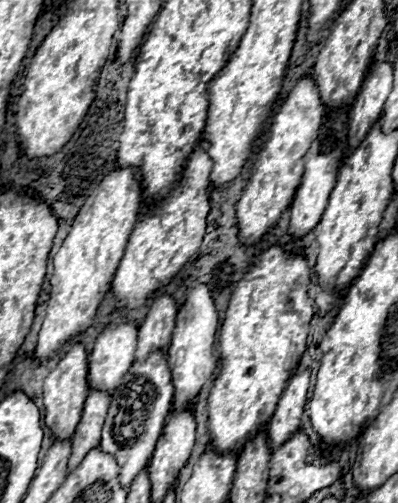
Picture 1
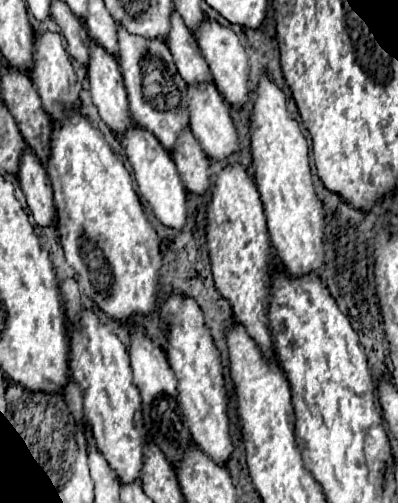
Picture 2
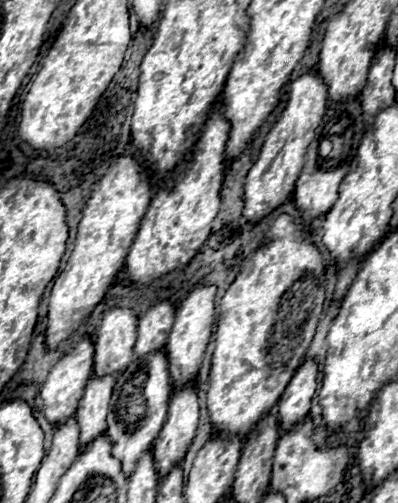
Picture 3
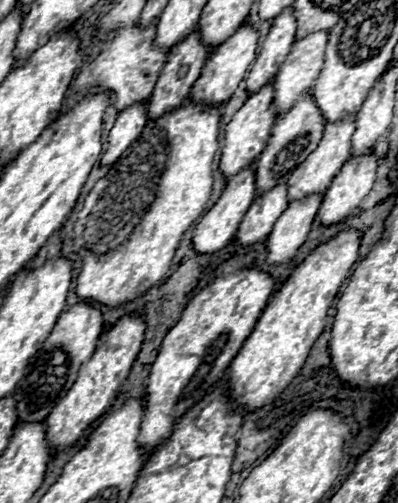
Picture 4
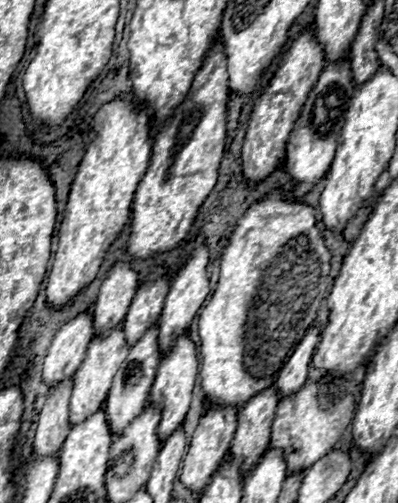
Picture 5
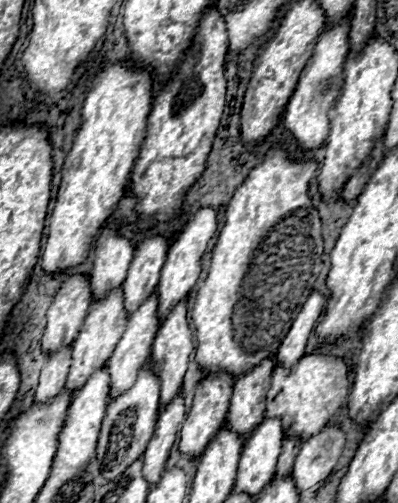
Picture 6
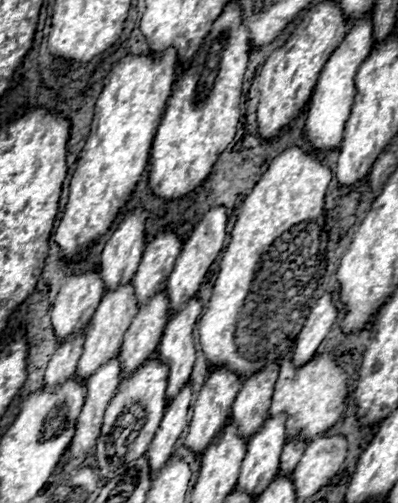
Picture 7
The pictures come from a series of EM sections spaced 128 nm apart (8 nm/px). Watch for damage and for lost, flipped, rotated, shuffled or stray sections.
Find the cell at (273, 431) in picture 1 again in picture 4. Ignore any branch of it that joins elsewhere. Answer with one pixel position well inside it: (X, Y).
(129, 122)

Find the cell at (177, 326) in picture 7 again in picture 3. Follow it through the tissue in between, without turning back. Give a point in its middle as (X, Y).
(183, 420)

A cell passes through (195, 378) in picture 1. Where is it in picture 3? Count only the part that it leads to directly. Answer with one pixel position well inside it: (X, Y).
(186, 346)

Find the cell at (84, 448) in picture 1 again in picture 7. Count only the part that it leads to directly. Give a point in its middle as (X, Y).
(104, 336)

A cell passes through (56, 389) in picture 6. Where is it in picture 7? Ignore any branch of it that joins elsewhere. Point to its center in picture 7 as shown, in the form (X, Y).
(62, 365)

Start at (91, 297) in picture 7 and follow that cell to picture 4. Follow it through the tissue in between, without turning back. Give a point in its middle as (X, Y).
(356, 175)

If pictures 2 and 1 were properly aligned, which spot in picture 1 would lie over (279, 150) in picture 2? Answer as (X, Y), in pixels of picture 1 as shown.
(75, 277)

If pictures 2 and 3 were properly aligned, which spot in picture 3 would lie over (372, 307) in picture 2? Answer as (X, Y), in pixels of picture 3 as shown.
(106, 110)

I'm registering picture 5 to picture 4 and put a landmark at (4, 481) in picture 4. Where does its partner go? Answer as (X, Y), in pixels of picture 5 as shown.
(352, 11)

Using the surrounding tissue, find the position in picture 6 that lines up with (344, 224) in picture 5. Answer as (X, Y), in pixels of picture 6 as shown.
(342, 204)

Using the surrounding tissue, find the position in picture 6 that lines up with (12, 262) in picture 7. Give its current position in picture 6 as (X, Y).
(1, 262)

